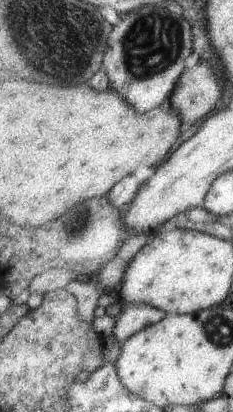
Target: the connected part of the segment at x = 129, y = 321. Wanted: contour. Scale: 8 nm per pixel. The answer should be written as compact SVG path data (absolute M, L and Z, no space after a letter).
M122 303L122 313L119 314L113 334L122 345L126 340L136 335L149 325L160 323L168 316L164 310L148 304Z

